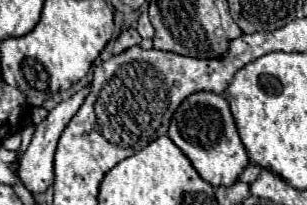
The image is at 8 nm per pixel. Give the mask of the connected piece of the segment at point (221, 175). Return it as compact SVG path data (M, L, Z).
M198 91L188 95L172 115L168 137L190 159L198 175L212 187L232 185L242 169L248 165L248 155L240 141L236 121L230 113L230 105L218 93Z

